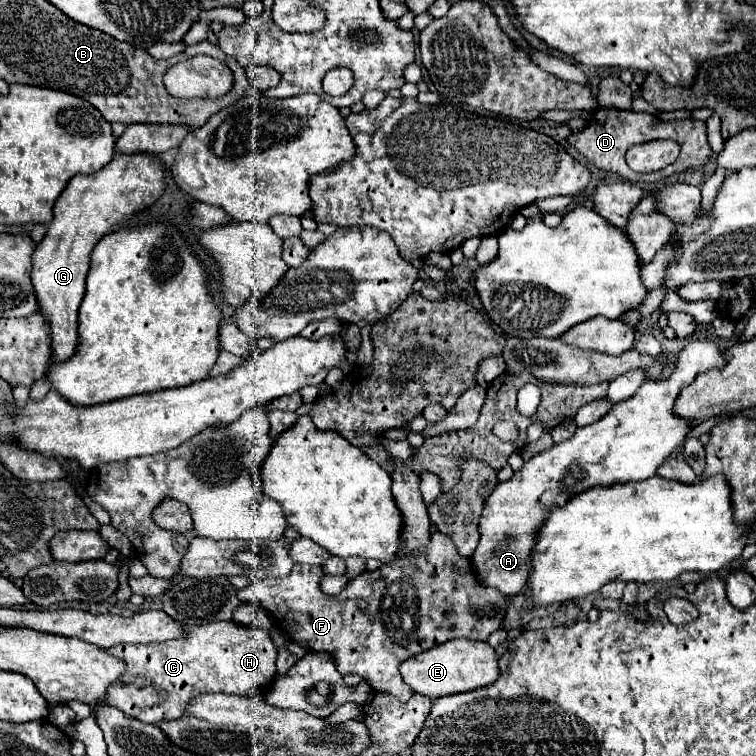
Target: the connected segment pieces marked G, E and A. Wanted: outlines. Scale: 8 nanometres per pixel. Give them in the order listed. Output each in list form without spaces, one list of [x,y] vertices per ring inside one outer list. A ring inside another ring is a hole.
[[[130,153],[130,155],[116,155],[106,167],[102,167],[98,173],[92,175],[74,175],[66,189],[62,191],[60,199],[54,207],[54,219],[48,225],[48,231],[44,239],[38,243],[32,255],[32,285],[38,295],[40,313],[46,315],[50,329],[52,329],[52,359],[64,361],[76,351],[78,343],[78,307],[82,303],[84,291],[86,291],[86,273],[90,269],[90,251],[94,245],[114,231],[120,223],[128,221],[132,215],[152,207],[164,193],[166,181],[164,181],[164,165],[158,155],[152,153]]]
[[[452,639],[424,653],[408,657],[404,663],[400,663],[400,675],[414,693],[438,699],[442,695],[454,695],[486,687],[488,683],[496,681],[496,675],[500,675],[500,671],[498,671],[498,655],[486,641]]]
[[[716,317],[712,325],[718,341],[690,341],[680,351],[678,365],[668,379],[660,383],[644,381],[630,399],[616,403],[600,421],[578,427],[570,439],[534,455],[512,479],[496,485],[484,501],[478,523],[480,543],[470,559],[476,579],[484,587],[498,589],[506,599],[518,595],[532,573],[532,549],[552,509],[564,507],[574,495],[596,485],[610,487],[614,483],[648,479],[656,475],[656,469],[676,447],[684,445],[690,427],[674,415],[678,391],[692,383],[698,373],[724,367],[724,349],[720,343],[730,343],[734,335],[734,321],[726,317]]]

